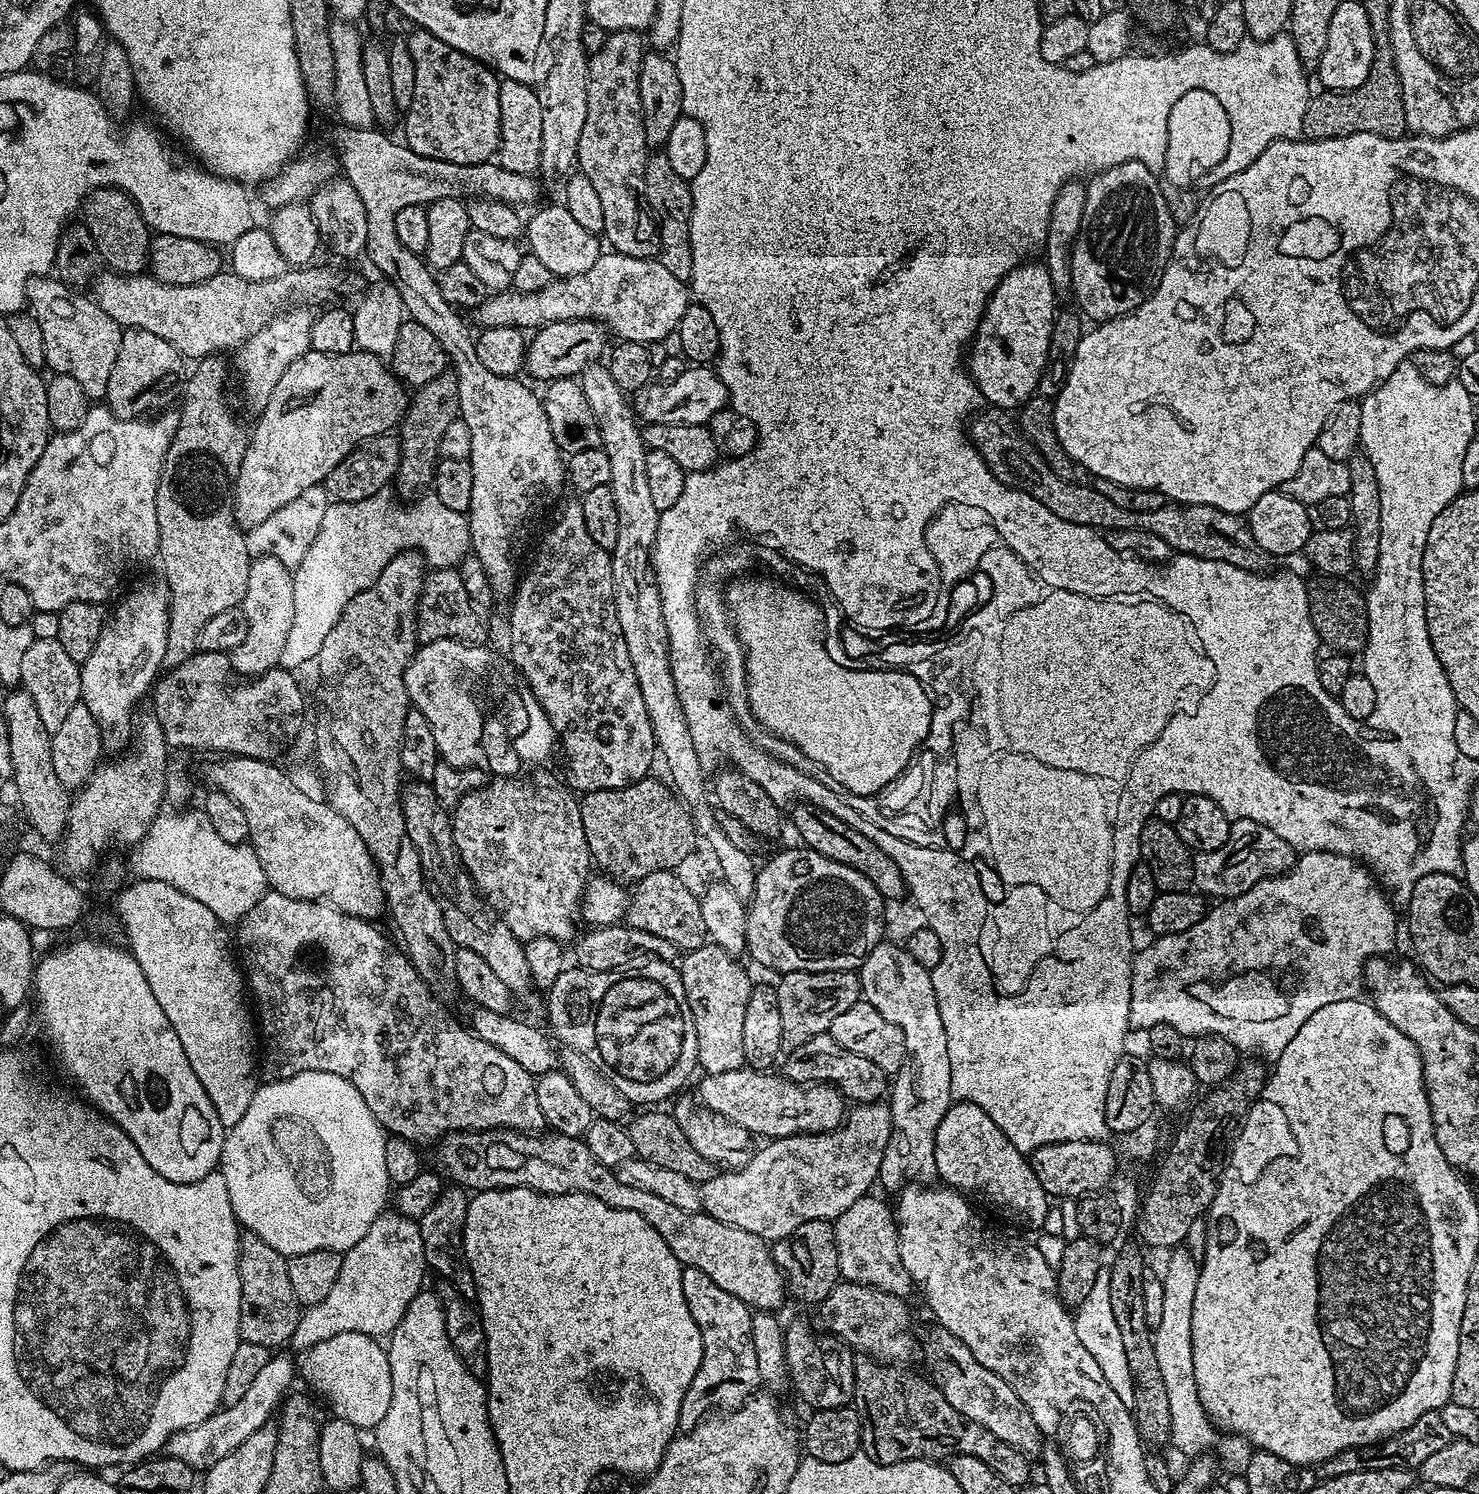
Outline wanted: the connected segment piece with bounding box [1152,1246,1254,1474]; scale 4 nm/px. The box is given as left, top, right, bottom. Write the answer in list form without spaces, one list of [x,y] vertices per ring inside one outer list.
[[[1187,1247],[1171,1249],[1168,1265],[1162,1271],[1162,1322],[1152,1334],[1154,1354],[1158,1358],[1158,1370],[1162,1370],[1162,1382],[1166,1382],[1166,1399],[1170,1405],[1171,1447],[1176,1447],[1184,1458],[1195,1458],[1214,1451],[1215,1459],[1225,1473],[1242,1474],[1250,1466],[1254,1451],[1249,1440],[1235,1434],[1221,1434],[1210,1417],[1204,1413],[1198,1398],[1198,1386],[1194,1382],[1194,1354],[1192,1353],[1192,1319],[1194,1318],[1194,1290],[1198,1290],[1200,1265],[1197,1257],[1187,1252]]]

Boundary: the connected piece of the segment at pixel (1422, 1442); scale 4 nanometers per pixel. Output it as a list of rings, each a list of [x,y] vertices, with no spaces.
[[[1427,1412],[1414,1422],[1414,1426],[1406,1426],[1398,1434],[1391,1436],[1389,1440],[1381,1440],[1379,1444],[1368,1444],[1364,1448],[1351,1448],[1338,1453],[1334,1458],[1324,1461],[1319,1465],[1320,1476],[1327,1478],[1338,1475],[1356,1474],[1358,1471],[1378,1471],[1383,1468],[1419,1469],[1430,1454],[1442,1450],[1442,1446],[1449,1444],[1454,1439],[1452,1428],[1443,1420],[1440,1412]]]

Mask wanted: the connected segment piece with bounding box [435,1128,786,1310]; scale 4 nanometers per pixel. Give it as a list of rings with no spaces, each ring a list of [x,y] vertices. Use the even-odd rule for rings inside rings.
[[[491,1128],[485,1132],[450,1132],[435,1145],[436,1160],[441,1164],[443,1175],[465,1190],[485,1192],[491,1188],[533,1188],[545,1196],[557,1196],[567,1192],[585,1192],[587,1196],[598,1198],[598,1202],[606,1202],[606,1206],[618,1210],[630,1210],[634,1214],[642,1214],[658,1234],[662,1234],[662,1242],[670,1246],[674,1258],[684,1268],[702,1270],[702,1274],[714,1281],[726,1294],[734,1294],[753,1310],[776,1310],[786,1297],[784,1275],[772,1261],[772,1249],[769,1241],[750,1234],[750,1230],[738,1230],[734,1226],[726,1226],[712,1216],[699,1212],[683,1212],[678,1206],[666,1202],[666,1198],[658,1198],[658,1194],[649,1194],[647,1190],[638,1190],[635,1186],[625,1186],[618,1182],[615,1171],[607,1168],[594,1154],[590,1154],[590,1146],[584,1144],[578,1136],[561,1136],[559,1134],[533,1134],[531,1132],[515,1132],[513,1128]]]

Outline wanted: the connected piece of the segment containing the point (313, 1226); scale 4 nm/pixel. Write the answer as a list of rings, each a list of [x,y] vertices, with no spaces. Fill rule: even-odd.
[[[306,1070],[302,1074],[294,1074],[285,1080],[270,1080],[261,1083],[256,1089],[254,1098],[250,1098],[250,1107],[246,1114],[242,1114],[239,1122],[227,1129],[218,1170],[222,1178],[226,1178],[226,1194],[230,1196],[230,1206],[236,1215],[236,1222],[241,1229],[253,1232],[266,1246],[274,1246],[278,1254],[284,1257],[297,1256],[298,1254],[310,1254],[310,1250],[334,1250],[338,1253],[349,1252],[350,1249],[374,1226],[380,1213],[385,1211],[390,1200],[390,1181],[386,1174],[386,1133],[370,1114],[370,1106],[366,1106],[362,1094],[354,1090],[354,1086],[346,1078],[338,1074],[326,1074],[322,1070]]]

